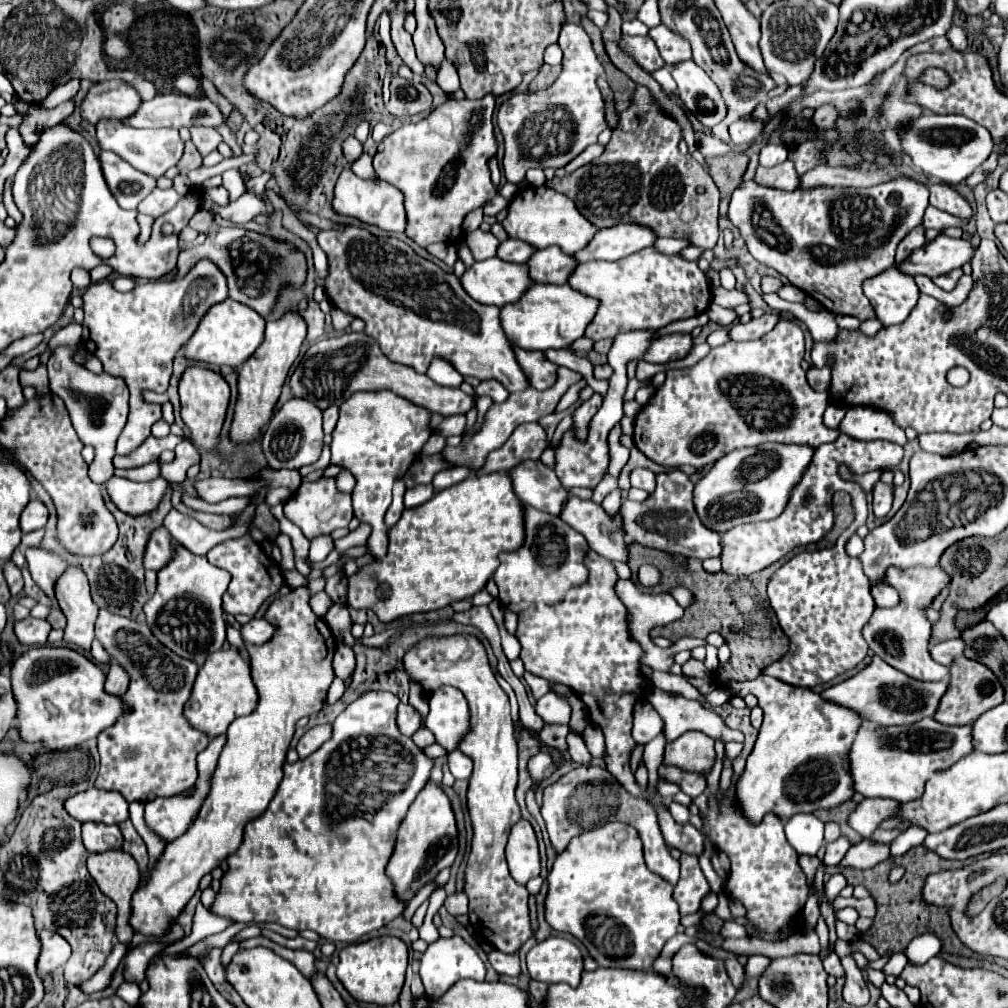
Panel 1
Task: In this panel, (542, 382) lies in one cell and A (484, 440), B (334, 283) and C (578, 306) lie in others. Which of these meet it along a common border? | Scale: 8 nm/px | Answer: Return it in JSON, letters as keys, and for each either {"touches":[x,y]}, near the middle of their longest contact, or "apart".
{"A":{"touches":[550,386]},"B":{"touches":[521,366]},"C":{"touches":[528,349]}}

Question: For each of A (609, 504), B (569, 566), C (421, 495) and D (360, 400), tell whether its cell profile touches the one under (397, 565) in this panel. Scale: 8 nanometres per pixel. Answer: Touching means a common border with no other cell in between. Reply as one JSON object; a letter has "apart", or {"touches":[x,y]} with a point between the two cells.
{"A":"apart","B":{"touches":[515,549]},"C":{"touches":[421,503]},"D":{"touches":[387,545]}}

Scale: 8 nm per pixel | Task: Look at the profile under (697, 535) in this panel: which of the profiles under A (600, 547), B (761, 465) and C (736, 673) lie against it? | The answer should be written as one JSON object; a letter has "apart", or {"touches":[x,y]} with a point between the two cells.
{"A":{"touches":[621,525]},"B":{"touches":[698,514]},"C":{"touches":[650,547]}}

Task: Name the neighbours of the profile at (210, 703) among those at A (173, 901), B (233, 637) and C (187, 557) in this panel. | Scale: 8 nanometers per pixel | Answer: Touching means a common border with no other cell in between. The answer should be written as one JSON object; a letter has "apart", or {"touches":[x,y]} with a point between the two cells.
{"A":{"touches":[257,695]},"B":{"touches":[237,649]},"C":{"touches":[208,656]}}

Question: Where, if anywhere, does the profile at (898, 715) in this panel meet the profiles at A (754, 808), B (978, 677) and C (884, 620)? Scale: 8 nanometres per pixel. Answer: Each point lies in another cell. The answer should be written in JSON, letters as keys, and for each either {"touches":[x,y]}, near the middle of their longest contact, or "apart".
{"A":{"touches":[843,707]},"B":{"touches":[940,698]},"C":{"touches":[905,673]}}

